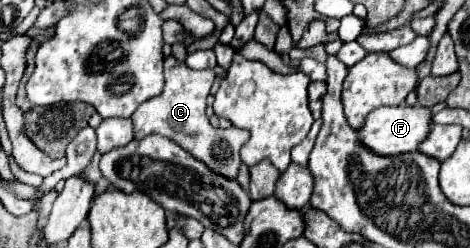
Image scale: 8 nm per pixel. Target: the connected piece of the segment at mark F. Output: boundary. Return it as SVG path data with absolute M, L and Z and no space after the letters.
M386 106L372 110L362 128L358 130L358 142L372 150L378 156L396 156L404 152L418 150L418 144L428 136L430 132L430 110L422 106Z

